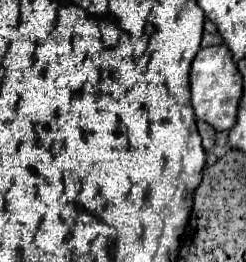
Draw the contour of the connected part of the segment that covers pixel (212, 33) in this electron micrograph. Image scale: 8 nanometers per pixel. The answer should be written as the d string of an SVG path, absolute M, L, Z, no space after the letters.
M207 20L207 22L205 22L205 32L203 32L201 48L205 48L205 46L213 46L213 44L223 44L223 38L219 36L217 28Z

